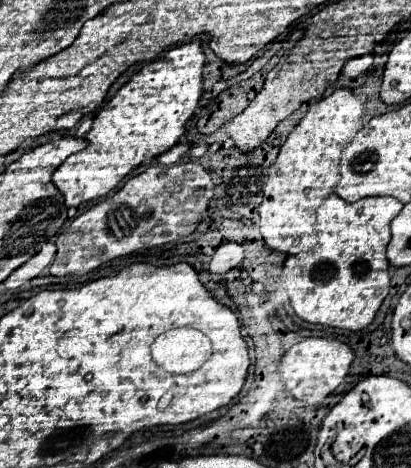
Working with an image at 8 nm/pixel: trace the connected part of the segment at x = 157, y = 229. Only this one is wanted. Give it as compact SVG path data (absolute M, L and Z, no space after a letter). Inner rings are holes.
M187 161L177 165L151 165L145 173L131 177L115 195L105 197L75 217L65 231L57 235L57 255L49 271L55 277L85 275L119 257L141 253L165 243L191 235L203 219L213 197L209 171L199 163Z

